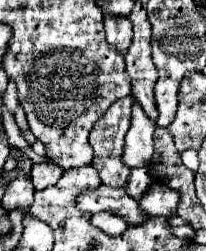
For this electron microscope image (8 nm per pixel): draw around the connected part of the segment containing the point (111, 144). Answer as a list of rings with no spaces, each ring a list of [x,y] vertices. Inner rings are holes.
[[[132,96],[116,100],[90,132],[90,146],[94,148],[92,166],[98,170],[100,180],[106,186],[126,188],[130,178],[130,168],[122,162],[122,150],[124,136],[130,128],[132,104]]]

